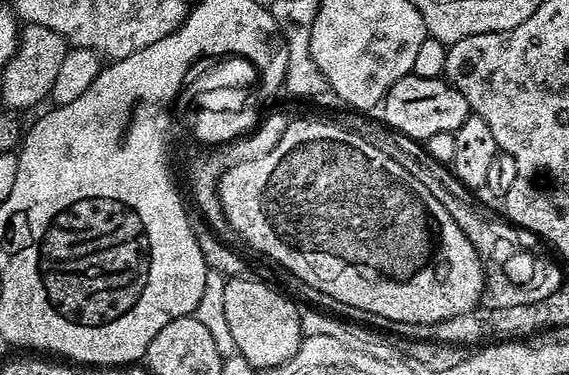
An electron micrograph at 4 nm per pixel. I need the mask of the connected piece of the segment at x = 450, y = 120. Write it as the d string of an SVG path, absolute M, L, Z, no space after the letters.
M413 74L392 85L377 108L378 118L387 127L418 141L426 141L433 133L456 131L470 114L472 109L465 97L450 83L442 78L426 79Z

